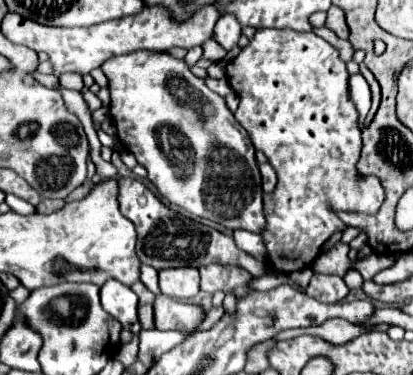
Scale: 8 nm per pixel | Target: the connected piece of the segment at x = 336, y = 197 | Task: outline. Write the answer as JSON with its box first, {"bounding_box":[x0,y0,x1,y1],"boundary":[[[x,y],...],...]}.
{"bounding_box":[226,28,362,272],"boundary":[[[262,28],[256,30],[250,44],[226,66],[226,76],[232,90],[240,96],[240,106],[234,112],[236,120],[246,128],[254,148],[266,154],[278,176],[276,190],[264,196],[268,226],[266,232],[262,232],[262,238],[266,242],[268,258],[282,272],[302,270],[320,254],[322,244],[336,230],[344,228],[344,222],[336,212],[350,208],[348,192],[352,190],[350,184],[346,184],[346,180],[342,184],[342,178],[338,176],[358,174],[356,162],[360,158],[362,140],[356,126],[358,114],[348,96],[346,64],[340,60],[338,50],[314,32]]]}

